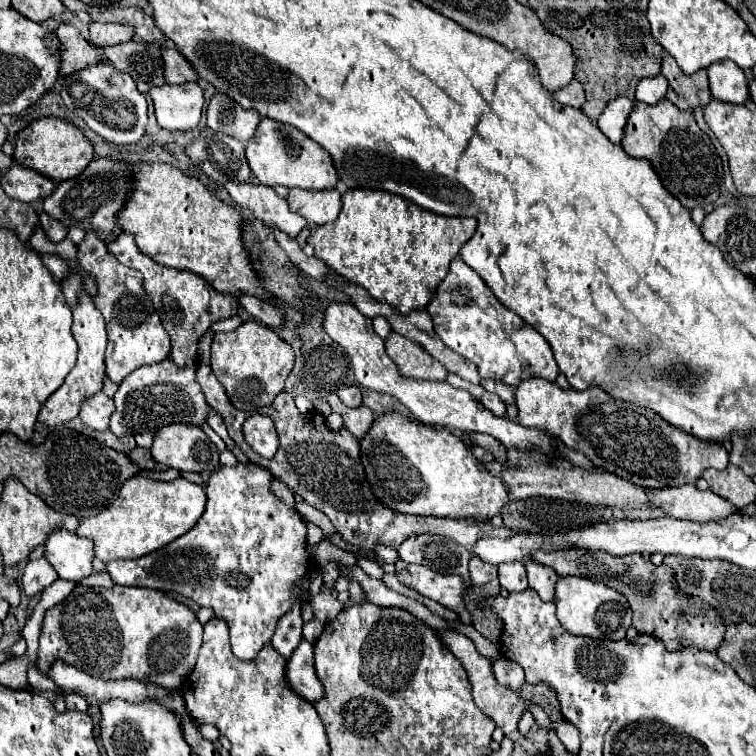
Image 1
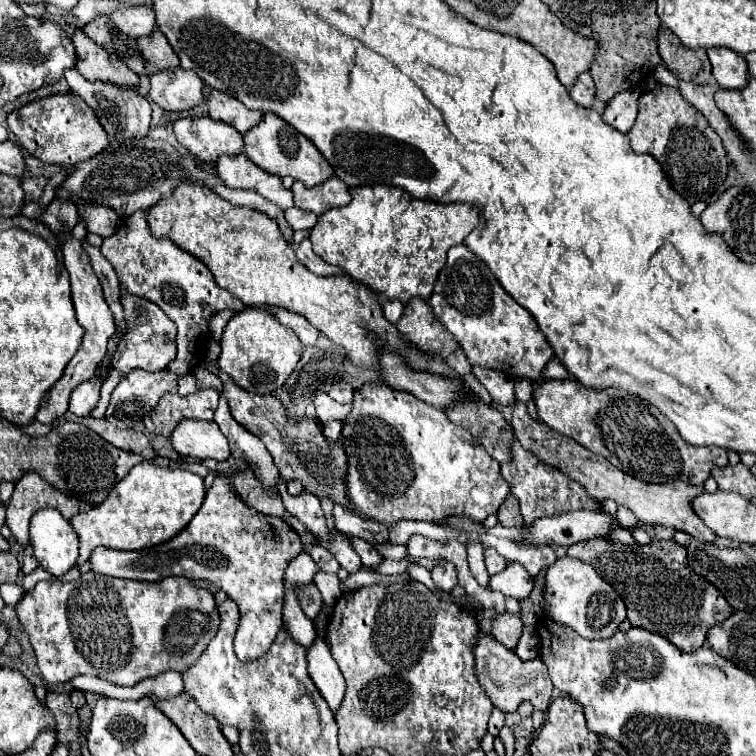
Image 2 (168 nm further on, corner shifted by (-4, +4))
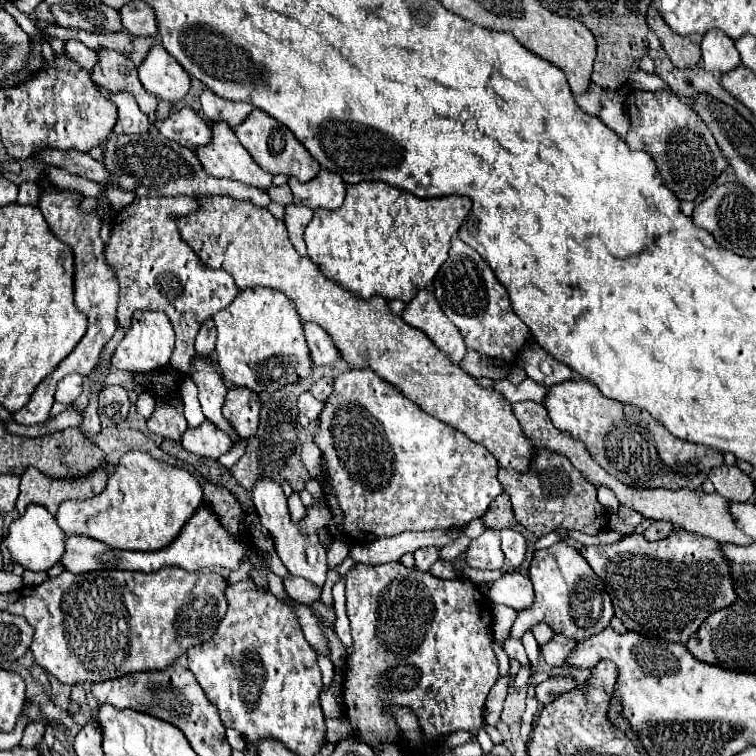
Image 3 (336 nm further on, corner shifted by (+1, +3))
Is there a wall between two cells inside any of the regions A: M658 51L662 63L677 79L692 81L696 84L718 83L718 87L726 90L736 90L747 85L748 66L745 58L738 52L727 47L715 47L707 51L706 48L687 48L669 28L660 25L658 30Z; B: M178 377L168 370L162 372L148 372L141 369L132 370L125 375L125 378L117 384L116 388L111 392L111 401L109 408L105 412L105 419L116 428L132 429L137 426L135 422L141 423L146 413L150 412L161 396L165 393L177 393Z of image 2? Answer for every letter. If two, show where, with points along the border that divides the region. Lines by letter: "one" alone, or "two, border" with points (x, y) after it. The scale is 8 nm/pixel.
A: two, border (708, 51), (707, 57), (711, 66), (713, 81)
B: one

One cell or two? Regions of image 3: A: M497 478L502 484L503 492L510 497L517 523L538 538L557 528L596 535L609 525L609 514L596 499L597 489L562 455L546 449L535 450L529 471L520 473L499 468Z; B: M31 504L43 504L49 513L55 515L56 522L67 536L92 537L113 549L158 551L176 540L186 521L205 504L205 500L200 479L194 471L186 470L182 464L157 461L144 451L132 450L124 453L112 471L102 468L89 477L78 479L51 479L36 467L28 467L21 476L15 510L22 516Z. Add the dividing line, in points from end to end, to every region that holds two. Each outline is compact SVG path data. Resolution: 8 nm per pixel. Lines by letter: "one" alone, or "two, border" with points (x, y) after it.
A: one
B: two, border (110, 471), (105, 487), (99, 493), (85, 499), (65, 500), (58, 507), (55, 514)

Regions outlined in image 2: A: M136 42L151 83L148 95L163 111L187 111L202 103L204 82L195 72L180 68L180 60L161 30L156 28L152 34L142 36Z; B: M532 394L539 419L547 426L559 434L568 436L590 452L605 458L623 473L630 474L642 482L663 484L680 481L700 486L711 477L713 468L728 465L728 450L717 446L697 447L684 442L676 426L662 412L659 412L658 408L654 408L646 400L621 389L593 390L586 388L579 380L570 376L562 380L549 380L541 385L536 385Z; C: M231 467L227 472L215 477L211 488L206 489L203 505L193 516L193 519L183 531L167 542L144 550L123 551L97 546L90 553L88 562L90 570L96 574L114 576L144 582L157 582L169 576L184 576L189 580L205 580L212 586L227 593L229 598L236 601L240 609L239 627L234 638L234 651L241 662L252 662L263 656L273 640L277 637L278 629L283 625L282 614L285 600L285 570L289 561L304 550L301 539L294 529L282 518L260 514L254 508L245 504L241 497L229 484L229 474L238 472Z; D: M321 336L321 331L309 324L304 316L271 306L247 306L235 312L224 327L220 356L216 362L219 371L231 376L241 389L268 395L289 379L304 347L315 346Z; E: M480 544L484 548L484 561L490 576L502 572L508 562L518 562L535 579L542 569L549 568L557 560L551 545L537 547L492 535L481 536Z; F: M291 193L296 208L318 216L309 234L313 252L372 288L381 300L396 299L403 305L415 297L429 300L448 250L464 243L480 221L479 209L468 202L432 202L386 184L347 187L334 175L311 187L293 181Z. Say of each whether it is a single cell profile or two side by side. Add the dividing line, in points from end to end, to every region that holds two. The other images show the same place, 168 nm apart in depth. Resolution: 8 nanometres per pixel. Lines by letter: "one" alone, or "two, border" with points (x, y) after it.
A: two, border (179, 68), (161, 69), (148, 75)
B: one
C: one
D: two, border (266, 309), (282, 323), (290, 327), (304, 346)
E: two, border (484, 549), (487, 546), (494, 547), (508, 561)
F: two, border (350, 187), (350, 199), (345, 205), (332, 207), (318, 217)

